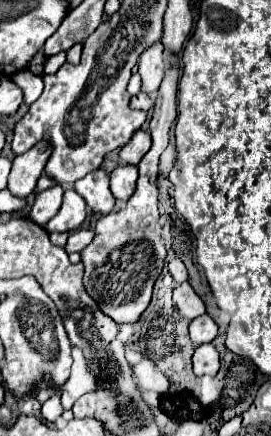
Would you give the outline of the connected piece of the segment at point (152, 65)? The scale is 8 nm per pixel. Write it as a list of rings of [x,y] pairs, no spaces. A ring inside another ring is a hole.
[[[154,42],[150,48],[146,48],[138,60],[138,72],[142,76],[142,90],[150,96],[156,96],[162,76],[166,70],[164,60],[164,46],[160,42]]]

